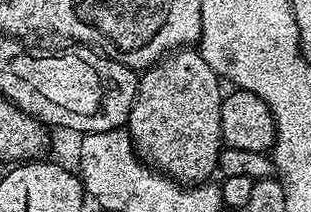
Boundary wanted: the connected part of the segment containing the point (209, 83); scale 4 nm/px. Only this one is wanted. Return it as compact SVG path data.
M176 50L151 65L139 76L139 89L125 125L139 159L181 184L194 186L210 181L219 167L219 152L225 147L221 134L221 102L224 95L221 77L197 50Z

